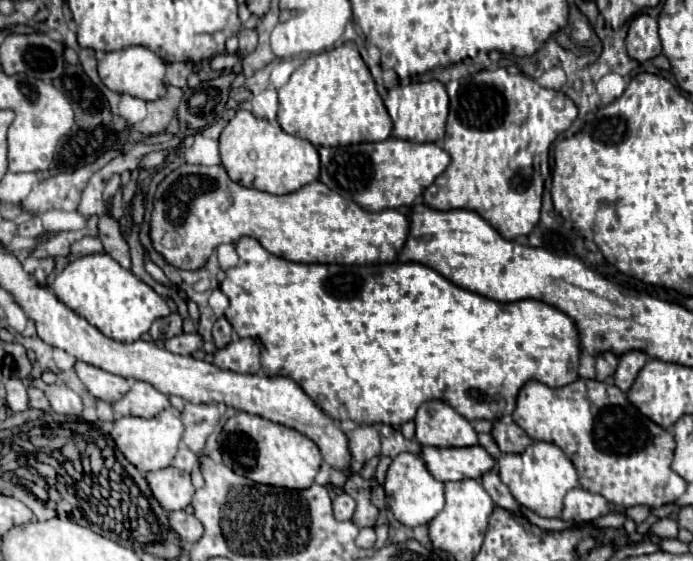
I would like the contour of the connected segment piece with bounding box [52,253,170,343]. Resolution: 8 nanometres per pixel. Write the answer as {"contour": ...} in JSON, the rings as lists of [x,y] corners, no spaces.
{"contour":[[[94,253],[68,263],[66,269],[56,275],[52,291],[66,307],[84,317],[100,333],[126,343],[138,341],[156,319],[170,313],[166,301],[150,285],[140,281],[130,269],[120,267],[108,253]]]}

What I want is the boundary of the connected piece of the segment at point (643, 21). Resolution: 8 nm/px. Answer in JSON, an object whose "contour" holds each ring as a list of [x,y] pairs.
{"contour":[[[642,13],[630,21],[626,35],[626,51],[632,59],[640,63],[646,59],[654,59],[656,55],[662,53],[656,19]]]}

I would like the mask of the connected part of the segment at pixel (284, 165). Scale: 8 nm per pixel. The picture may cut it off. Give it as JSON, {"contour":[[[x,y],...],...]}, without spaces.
{"contour":[[[238,111],[222,129],[218,141],[222,167],[228,171],[230,179],[240,185],[284,195],[318,179],[320,157],[316,147],[306,139],[288,135],[280,125],[254,117],[250,111]]]}

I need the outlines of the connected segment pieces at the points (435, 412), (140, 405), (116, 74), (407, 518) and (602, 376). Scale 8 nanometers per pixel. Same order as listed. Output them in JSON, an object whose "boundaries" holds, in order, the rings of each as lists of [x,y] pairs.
{"boundaries":[[[[428,401],[416,413],[416,439],[420,445],[434,445],[434,447],[470,447],[478,443],[478,435],[472,429],[470,421],[456,413],[444,401]]],[[[134,381],[130,391],[120,401],[112,403],[112,411],[120,415],[136,415],[144,419],[156,417],[166,407],[170,407],[168,397],[144,381]]],[[[140,45],[108,53],[106,59],[98,63],[98,73],[100,73],[100,79],[104,81],[104,85],[110,91],[116,91],[120,95],[126,93],[126,95],[132,95],[132,97],[138,97],[144,101],[156,101],[156,99],[164,97],[164,93],[166,93],[166,83],[164,83],[166,63],[154,51],[148,51],[146,47],[140,47]]],[[[400,453],[392,459],[382,487],[384,487],[390,511],[402,525],[408,525],[408,527],[430,523],[444,507],[444,483],[436,481],[426,469],[424,461],[414,453]]],[[[612,353],[600,355],[600,357],[596,359],[596,379],[598,379],[598,381],[610,379],[610,377],[614,375],[616,367],[618,367],[618,361],[620,361],[620,359],[618,359],[616,355],[612,355]]]]}

